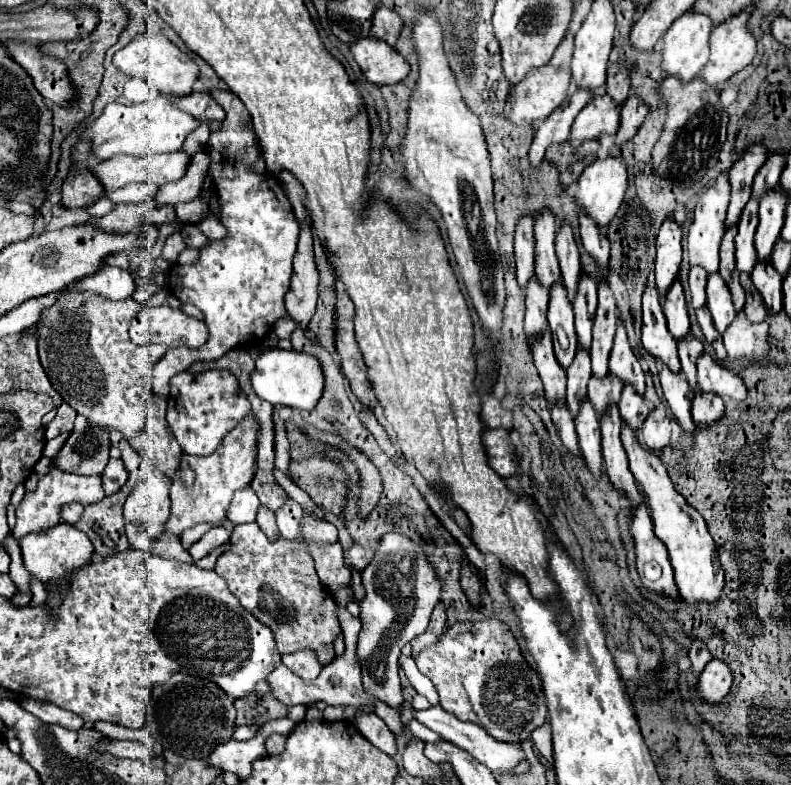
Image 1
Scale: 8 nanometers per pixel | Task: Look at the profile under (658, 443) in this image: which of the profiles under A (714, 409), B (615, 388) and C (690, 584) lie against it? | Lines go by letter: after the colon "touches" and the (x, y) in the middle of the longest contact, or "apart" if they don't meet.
A: apart
B: apart
C: touches (645, 446)

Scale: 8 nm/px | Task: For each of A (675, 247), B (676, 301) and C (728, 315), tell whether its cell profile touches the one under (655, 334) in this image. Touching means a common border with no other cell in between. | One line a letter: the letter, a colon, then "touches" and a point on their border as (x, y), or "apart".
A: touches (658, 294)
B: touches (666, 321)
C: apart

